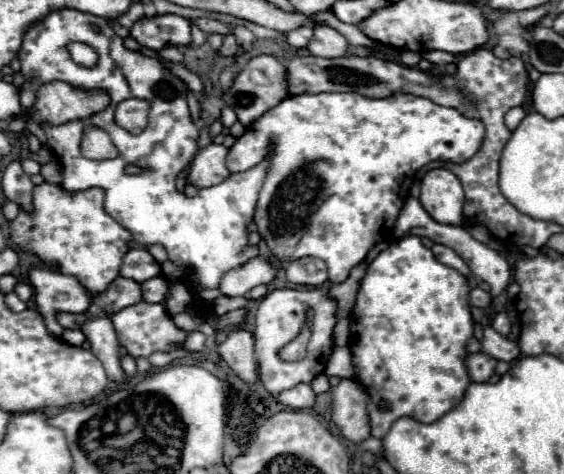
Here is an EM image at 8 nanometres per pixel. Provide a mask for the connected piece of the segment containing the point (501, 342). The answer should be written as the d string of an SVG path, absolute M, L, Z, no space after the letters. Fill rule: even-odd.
M491 326L485 328L485 336L483 336L483 352L497 358L497 360L505 360L505 362L513 362L515 358L521 356L521 350L517 346L517 342L497 334Z

